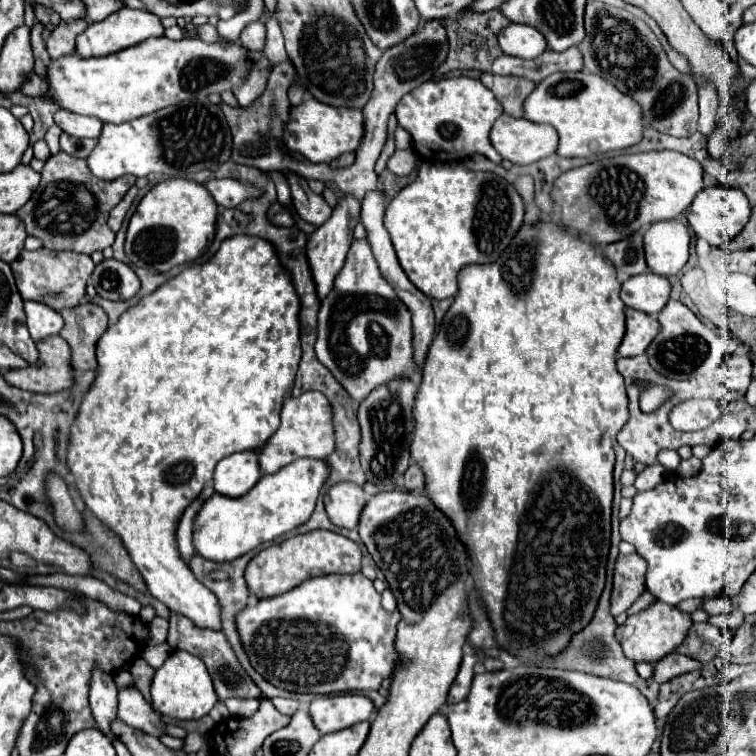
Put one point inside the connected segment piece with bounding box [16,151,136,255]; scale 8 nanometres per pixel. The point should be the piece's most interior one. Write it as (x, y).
(68, 211)

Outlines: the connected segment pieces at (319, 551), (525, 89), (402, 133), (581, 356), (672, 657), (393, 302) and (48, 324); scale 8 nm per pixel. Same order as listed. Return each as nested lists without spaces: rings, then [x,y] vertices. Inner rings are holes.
[[[310,531],[296,537],[290,537],[282,543],[276,543],[268,549],[262,549],[246,567],[246,583],[250,591],[262,597],[276,597],[286,593],[314,575],[355,574],[361,571],[362,555],[360,547],[344,535],[332,531]]]
[[[494,75],[494,95],[502,103],[504,113],[512,117],[524,117],[524,101],[536,87],[534,81],[524,81],[524,77],[496,77]]]
[[[396,127],[396,149],[408,149],[412,147],[412,137],[404,127]]]
[[[548,219],[540,221],[538,225],[522,225],[522,229],[518,231],[518,235],[514,237],[514,241],[508,245],[508,249],[502,253],[500,261],[490,263],[490,265],[468,265],[460,271],[458,275],[458,295],[454,297],[454,303],[450,305],[448,313],[442,319],[442,327],[436,333],[428,353],[426,353],[426,361],[422,367],[422,383],[418,387],[418,395],[414,401],[414,439],[410,445],[410,457],[416,465],[420,465],[420,469],[424,469],[424,479],[426,479],[426,497],[430,501],[434,501],[434,505],[452,521],[452,525],[456,525],[456,535],[464,541],[464,545],[468,545],[468,553],[472,553],[472,577],[476,583],[476,589],[480,593],[480,601],[486,609],[486,615],[490,619],[490,625],[494,629],[494,639],[500,645],[500,649],[504,649],[506,653],[520,657],[526,663],[544,663],[546,657],[554,657],[560,655],[564,651],[564,645],[568,645],[568,641],[572,639],[572,633],[578,633],[580,629],[584,629],[584,625],[588,625],[588,621],[592,621],[598,599],[604,591],[606,585],[606,563],[608,563],[608,551],[610,551],[610,533],[612,533],[612,525],[610,525],[610,517],[612,517],[612,497],[614,497],[614,449],[612,443],[618,435],[618,431],[626,425],[628,421],[628,397],[624,391],[624,379],[620,377],[618,369],[616,369],[616,351],[620,347],[620,341],[624,337],[624,309],[626,305],[620,301],[618,293],[620,293],[620,281],[616,277],[616,269],[612,267],[612,263],[608,263],[602,255],[596,253],[596,249],[592,245],[588,245],[586,241],[582,241],[576,233],[572,233],[570,229],[564,229]]]
[[[670,653],[668,657],[664,657],[662,661],[658,661],[658,665],[654,665],[654,679],[658,683],[666,683],[678,675],[690,673],[700,669],[702,665],[690,657],[684,657],[680,653]]]
[[[353,239],[348,251],[344,267],[334,281],[333,291],[322,301],[318,311],[318,339],[316,339],[316,357],[318,361],[344,385],[346,393],[354,401],[362,401],[372,393],[372,389],[386,385],[394,379],[416,379],[416,365],[414,365],[414,349],[412,349],[412,325],[410,325],[410,311],[392,291],[392,285],[382,277],[372,249],[366,239]]]
[[[26,301],[24,311],[28,317],[28,329],[34,341],[40,341],[48,335],[56,335],[64,327],[64,319],[58,311],[48,309],[48,305],[40,305],[36,301]]]

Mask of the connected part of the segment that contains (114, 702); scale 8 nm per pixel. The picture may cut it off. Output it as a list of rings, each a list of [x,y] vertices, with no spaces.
[[[102,669],[92,671],[90,679],[90,709],[102,733],[110,733],[110,723],[116,719],[118,711],[118,687],[110,673]]]

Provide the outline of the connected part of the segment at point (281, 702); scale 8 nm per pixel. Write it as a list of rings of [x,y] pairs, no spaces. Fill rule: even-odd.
[[[276,697],[272,703],[274,703],[274,707],[280,713],[286,713],[286,715],[294,715],[296,709],[298,709],[298,701],[294,701],[294,699],[280,699],[280,697]]]

